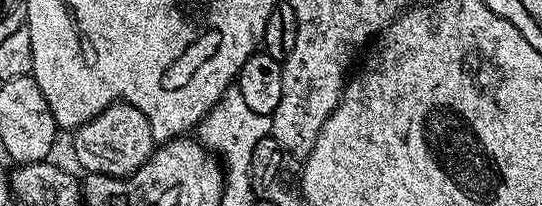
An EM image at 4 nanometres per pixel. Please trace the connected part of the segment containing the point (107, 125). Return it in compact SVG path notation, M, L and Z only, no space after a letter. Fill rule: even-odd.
M116 101L100 115L94 115L88 123L74 132L75 159L92 175L134 176L137 168L151 158L157 141L151 136L151 126L131 103Z

